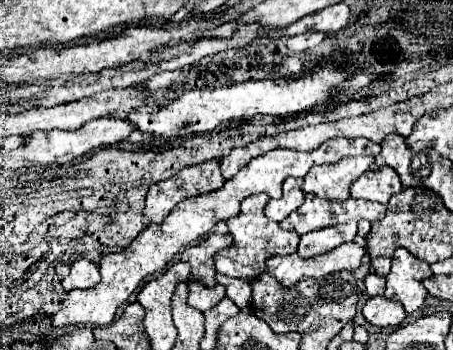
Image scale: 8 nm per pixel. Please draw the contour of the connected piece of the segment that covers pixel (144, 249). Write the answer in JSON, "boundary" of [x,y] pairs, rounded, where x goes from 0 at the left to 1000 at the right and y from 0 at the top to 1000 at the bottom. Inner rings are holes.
{"boundary":[[[737,391],[728,403],[715,403],[702,426],[693,426],[684,437],[645,431],[645,426],[605,426],[596,437],[583,437],[583,443],[565,449],[561,460],[552,460],[547,477],[539,477],[525,500],[517,500],[517,511],[503,511],[486,540],[397,574],[384,591],[384,603],[353,643],[331,637],[327,649],[318,649],[309,660],[309,671],[278,711],[234,729],[221,746],[225,803],[216,814],[199,820],[199,826],[150,831],[137,854],[137,883],[115,906],[115,929],[119,934],[150,934],[150,929],[225,934],[225,929],[243,929],[260,877],[278,866],[283,843],[327,786],[336,786],[344,774],[358,774],[389,734],[389,723],[397,723],[397,711],[406,711],[424,689],[442,689],[450,671],[464,666],[464,654],[481,631],[494,631],[494,626],[508,626],[508,620],[525,614],[530,580],[543,563],[552,563],[561,551],[587,551],[592,563],[614,569],[623,557],[623,523],[640,500],[645,506],[671,506],[693,471],[737,466],[737,460],[751,460],[755,449],[768,449],[768,443],[834,443],[834,437],[839,437],[834,409],[821,409],[821,403],[808,403],[808,397]]]}

